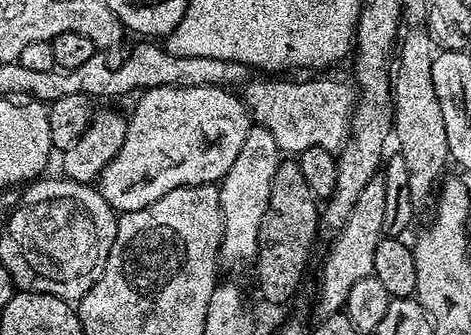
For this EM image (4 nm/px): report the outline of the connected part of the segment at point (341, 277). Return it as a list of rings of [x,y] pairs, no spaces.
[[[375,178],[355,198],[355,206],[351,206],[351,218],[343,225],[340,232],[332,237],[333,245],[321,264],[321,277],[317,280],[317,312],[318,317],[333,316],[342,311],[347,302],[347,294],[351,294],[355,282],[373,275],[375,266],[375,246],[383,239],[383,186],[384,179]]]

